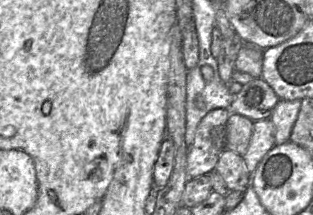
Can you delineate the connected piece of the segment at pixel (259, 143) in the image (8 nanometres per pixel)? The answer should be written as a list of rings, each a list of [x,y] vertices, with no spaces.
[[[270,118],[255,121],[249,147],[242,156],[247,171],[252,175],[263,157],[276,145],[275,127]]]

